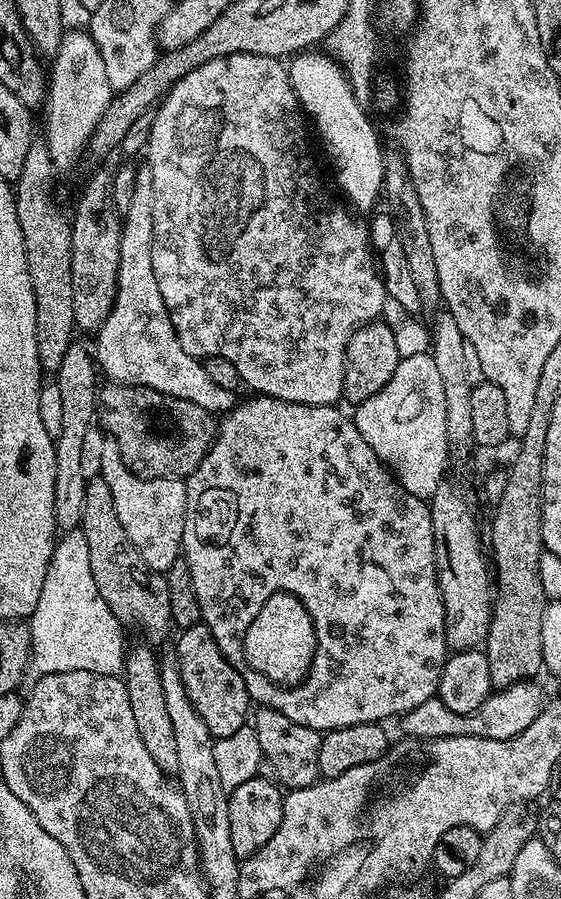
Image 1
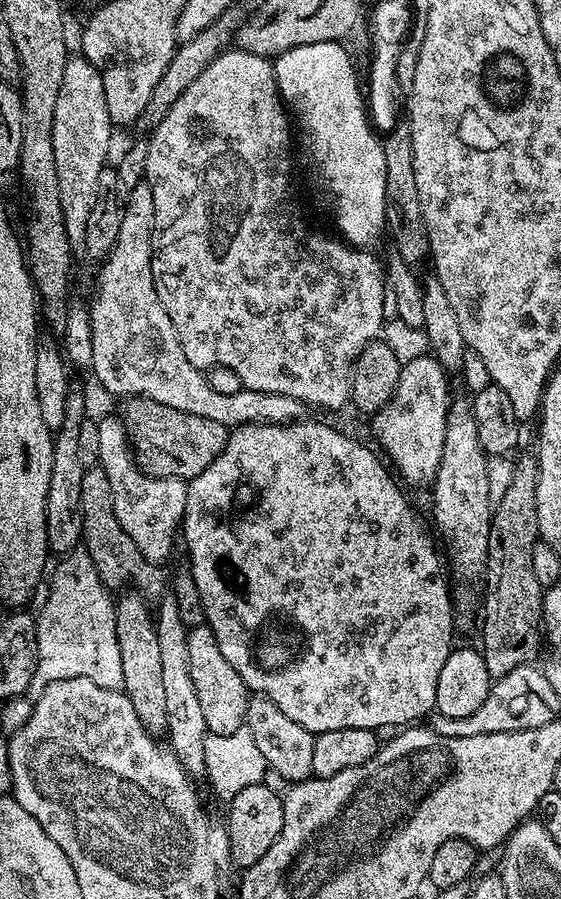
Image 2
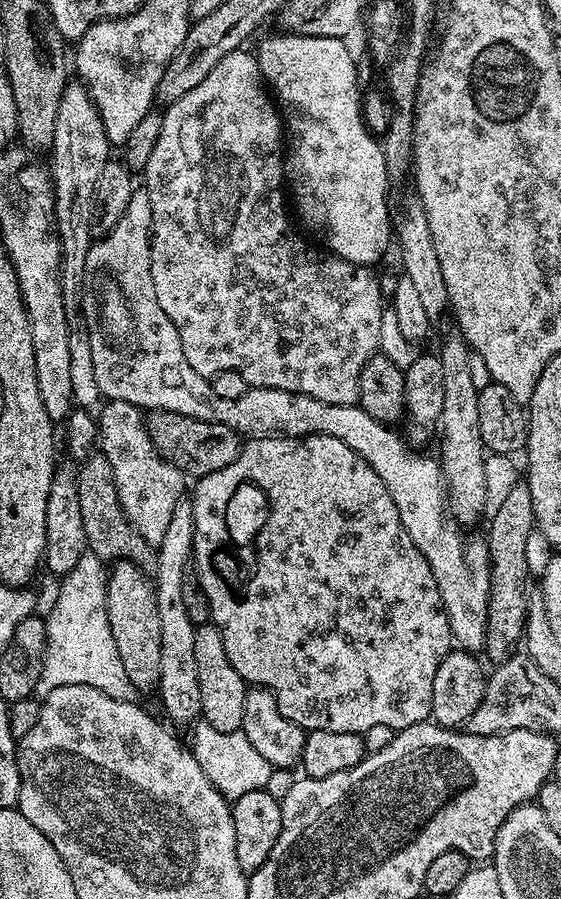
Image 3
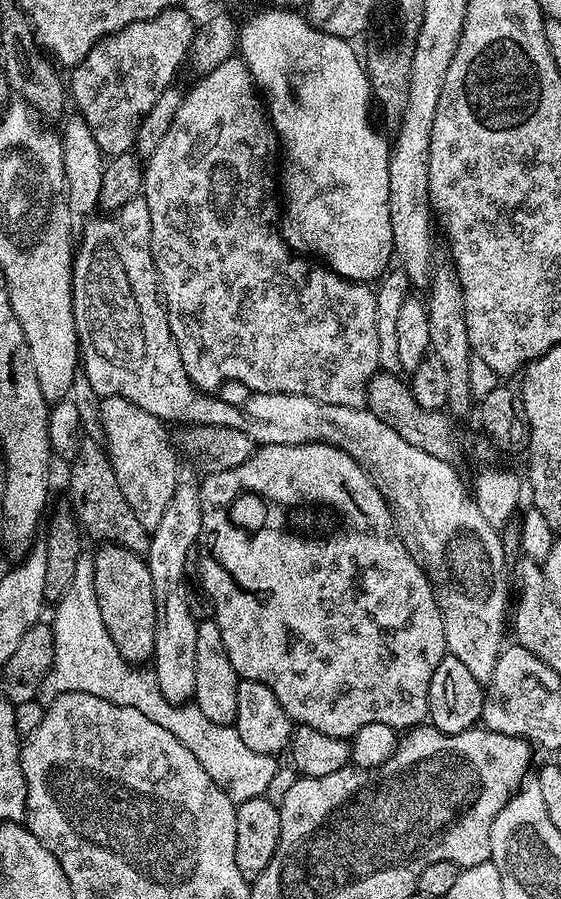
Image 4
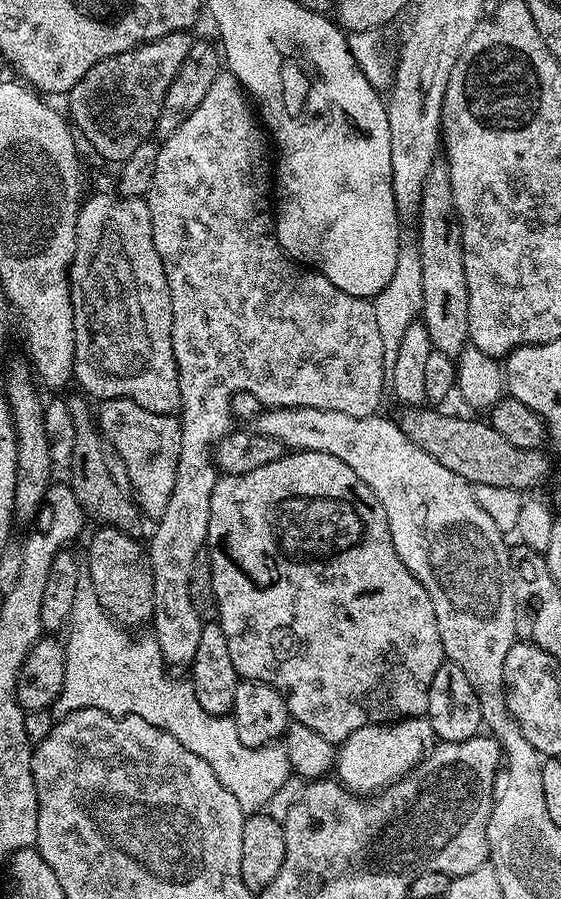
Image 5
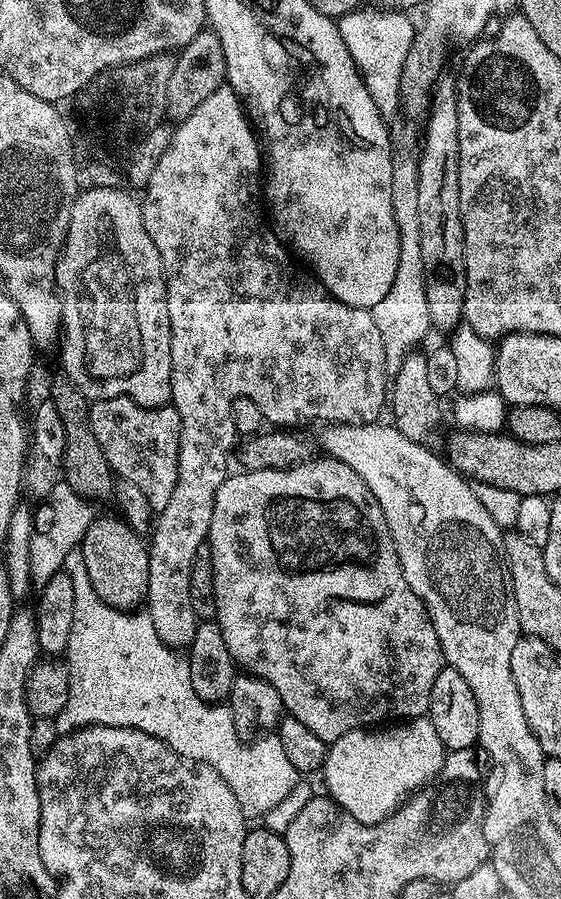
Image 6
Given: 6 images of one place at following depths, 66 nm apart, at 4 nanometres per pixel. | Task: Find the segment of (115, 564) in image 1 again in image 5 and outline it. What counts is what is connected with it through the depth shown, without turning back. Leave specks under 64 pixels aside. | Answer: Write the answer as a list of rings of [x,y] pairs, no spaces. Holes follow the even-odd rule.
[[[80,392],[66,398],[67,410],[70,412],[71,421],[74,422],[74,458],[70,458],[70,466],[66,470],[67,483],[74,490],[74,498],[84,507],[85,517],[92,516],[97,525],[105,528],[117,528],[129,534],[139,533],[142,513],[136,507],[133,497],[125,489],[114,482],[114,474],[110,474],[107,462],[109,455],[104,454],[104,447],[97,423],[90,421],[89,399]]]

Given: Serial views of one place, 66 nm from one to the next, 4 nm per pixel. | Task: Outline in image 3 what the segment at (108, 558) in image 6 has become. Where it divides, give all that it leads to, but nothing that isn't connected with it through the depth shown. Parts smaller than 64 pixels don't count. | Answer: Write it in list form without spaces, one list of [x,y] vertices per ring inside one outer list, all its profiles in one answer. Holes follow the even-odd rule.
[[[129,560],[115,561],[108,572],[104,605],[110,622],[110,634],[114,634],[114,646],[118,646],[118,658],[122,658],[126,678],[130,678],[132,685],[141,693],[155,693],[160,687],[162,670],[162,629],[158,619],[156,590],[149,573],[143,572]]]

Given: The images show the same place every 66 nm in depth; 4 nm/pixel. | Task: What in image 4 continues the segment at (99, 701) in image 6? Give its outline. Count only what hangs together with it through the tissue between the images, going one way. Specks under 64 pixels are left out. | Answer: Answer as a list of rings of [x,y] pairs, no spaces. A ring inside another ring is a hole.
[[[91,558],[80,559],[78,570],[74,570],[74,582],[70,582],[70,590],[66,590],[55,608],[56,617],[50,620],[54,634],[54,662],[44,680],[42,696],[45,701],[57,700],[67,692],[81,692],[94,694],[94,698],[106,698],[118,706],[142,710],[150,722],[166,726],[166,730],[170,730],[170,734],[174,734],[174,738],[178,738],[178,742],[182,742],[182,746],[186,746],[186,750],[202,762],[202,770],[214,778],[216,785],[233,804],[258,798],[269,791],[267,788],[276,780],[276,756],[249,750],[242,738],[238,738],[235,727],[210,722],[195,702],[166,702],[155,675],[148,670],[143,672],[140,669],[143,667],[118,654],[118,646],[114,646],[114,638],[110,638],[106,622],[102,622],[102,610],[98,610],[98,598],[94,594],[94,562]]]

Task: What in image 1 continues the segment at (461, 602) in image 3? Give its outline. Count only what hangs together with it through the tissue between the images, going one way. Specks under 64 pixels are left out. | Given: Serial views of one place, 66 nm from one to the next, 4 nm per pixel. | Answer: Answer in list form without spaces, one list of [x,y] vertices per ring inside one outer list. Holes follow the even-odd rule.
[[[144,162],[136,169],[130,206],[122,214],[116,300],[104,317],[100,331],[94,336],[94,359],[99,371],[103,375],[105,372],[112,382],[139,386],[141,389],[153,388],[153,393],[194,402],[194,406],[202,406],[202,410],[207,412],[226,413],[237,403],[237,393],[214,386],[203,363],[182,350],[182,342],[178,342],[166,302],[162,302],[162,294],[158,294],[158,278],[154,278],[152,261],[153,238],[154,174],[148,163]]]

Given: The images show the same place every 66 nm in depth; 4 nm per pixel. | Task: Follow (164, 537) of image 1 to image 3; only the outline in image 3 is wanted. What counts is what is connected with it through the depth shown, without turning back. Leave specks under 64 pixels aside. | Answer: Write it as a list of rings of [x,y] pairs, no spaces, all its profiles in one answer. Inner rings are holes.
[[[108,400],[103,405],[98,417],[98,448],[114,470],[114,486],[126,518],[148,544],[160,545],[174,510],[185,499],[184,473],[156,454],[145,413],[130,402]]]

